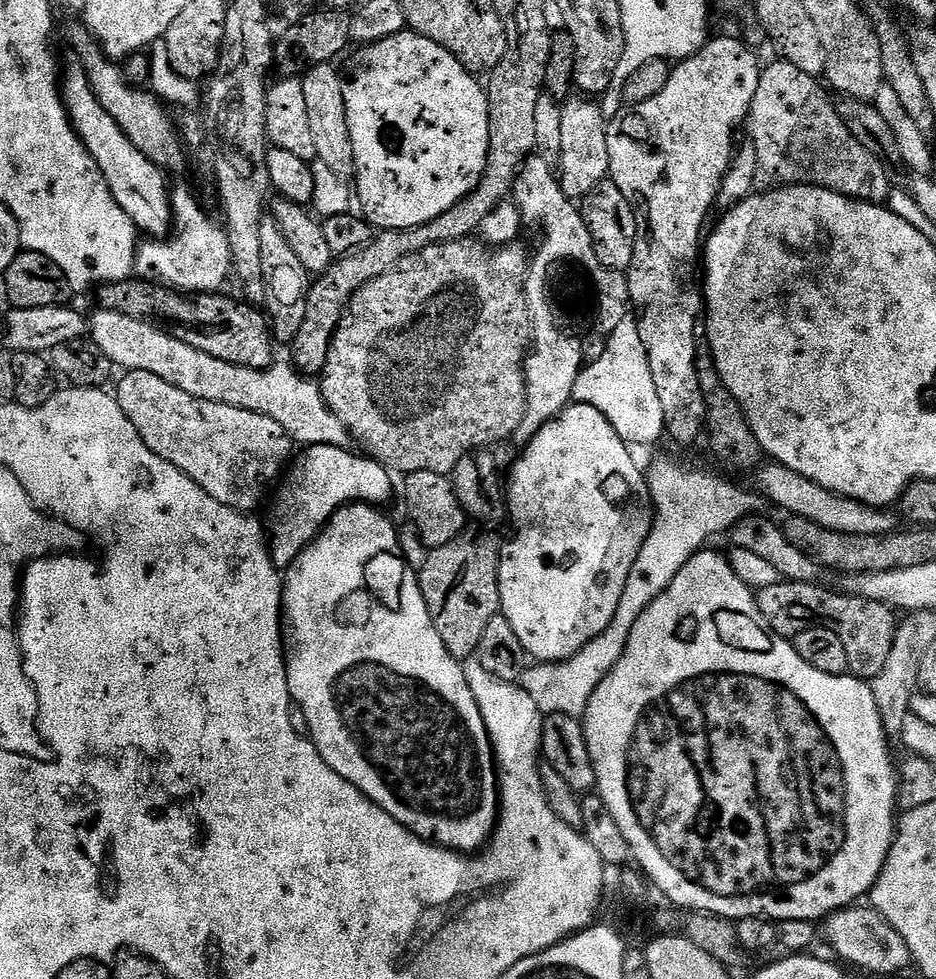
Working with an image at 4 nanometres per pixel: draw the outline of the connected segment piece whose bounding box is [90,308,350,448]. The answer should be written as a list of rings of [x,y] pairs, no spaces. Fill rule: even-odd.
[[[105,308],[96,310],[92,320],[90,316],[90,339],[98,346],[98,350],[102,350],[102,354],[106,354],[106,358],[112,361],[113,365],[120,367],[121,364],[121,369],[158,374],[158,378],[178,386],[178,390],[186,390],[186,394],[194,398],[238,406],[242,410],[250,410],[258,414],[266,414],[266,418],[274,418],[274,422],[278,422],[278,426],[282,426],[282,430],[286,430],[288,437],[297,445],[329,444],[335,448],[343,448],[349,443],[348,431],[324,403],[319,383],[305,376],[303,372],[297,372],[291,363],[276,362],[271,368],[243,368],[237,364],[222,362],[210,354],[202,354],[202,350],[194,350],[194,346],[182,342],[177,336],[173,336],[171,331],[155,323],[111,312]]]

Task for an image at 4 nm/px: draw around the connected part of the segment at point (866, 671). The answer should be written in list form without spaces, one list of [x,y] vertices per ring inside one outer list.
[[[781,582],[766,586],[755,593],[754,599],[760,617],[777,636],[793,638],[802,634],[807,628],[825,628],[833,631],[842,640],[848,655],[848,667],[854,670],[859,679],[870,682],[882,674],[886,658],[890,658],[892,643],[896,637],[898,623],[893,609],[877,600],[866,600],[859,594],[839,596],[836,592],[827,592],[819,588],[819,583],[798,584]]]

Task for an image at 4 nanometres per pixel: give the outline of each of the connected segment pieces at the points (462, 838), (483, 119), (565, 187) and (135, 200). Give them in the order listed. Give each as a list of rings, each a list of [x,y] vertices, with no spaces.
[[[353,502],[344,505],[343,508],[337,508],[333,516],[329,516],[326,523],[313,535],[312,543],[307,544],[305,548],[298,554],[296,561],[283,573],[282,576],[282,612],[286,617],[286,667],[288,670],[288,693],[292,696],[293,705],[304,715],[304,720],[308,723],[306,729],[307,735],[310,737],[313,744],[316,745],[320,752],[320,757],[338,773],[343,780],[350,782],[362,793],[363,796],[368,797],[372,803],[377,804],[382,811],[390,814],[396,821],[404,828],[408,829],[413,836],[419,836],[421,840],[428,841],[433,846],[442,848],[450,848],[454,852],[461,854],[475,854],[487,845],[488,841],[492,839],[493,832],[496,831],[498,823],[498,769],[492,751],[492,740],[488,736],[488,731],[484,725],[482,714],[478,710],[478,702],[474,698],[474,694],[468,685],[468,678],[465,669],[460,669],[461,661],[457,657],[452,656],[446,650],[446,646],[442,646],[442,638],[438,638],[438,630],[432,621],[432,615],[428,613],[428,607],[424,601],[424,592],[420,588],[420,581],[417,573],[408,569],[408,564],[399,556],[400,540],[396,537],[396,528],[387,520],[386,517],[380,513],[379,507]]]
[[[405,30],[394,34],[390,38],[382,38],[373,44],[366,44],[355,49],[352,61],[348,64],[348,76],[344,80],[344,106],[346,112],[346,126],[349,130],[348,141],[352,143],[353,169],[354,169],[354,196],[360,199],[359,211],[373,229],[387,230],[389,228],[413,228],[422,226],[438,214],[444,214],[468,196],[470,190],[480,181],[484,173],[490,136],[490,124],[488,118],[488,94],[483,83],[480,84],[475,75],[463,68],[454,58],[454,54],[447,52],[438,42],[434,42],[425,36],[419,36],[417,32]]]
[[[580,98],[584,100],[572,100],[567,105],[566,103],[561,107],[560,114],[561,114],[561,120],[562,120],[562,150],[560,151],[560,158],[558,161],[558,179],[560,182],[560,188],[562,191],[565,192],[567,198],[573,202],[580,202],[584,196],[590,194],[592,190],[596,186],[598,186],[599,183],[601,183],[603,180],[609,179],[608,175],[608,151],[606,150],[606,134],[608,133],[607,127],[606,127],[606,121],[604,118],[604,115],[602,114],[602,110],[600,109],[599,103],[593,102],[592,104],[590,101],[591,99],[588,98]]]
[[[78,66],[73,68],[67,74],[66,80],[63,79],[61,96],[76,136],[97,162],[100,173],[110,186],[114,200],[118,202],[118,206],[122,206],[122,210],[126,210],[126,214],[135,222],[137,229],[148,238],[167,236],[172,227],[172,204],[170,188],[169,185],[166,186],[163,169],[150,162],[144,154],[140,155],[140,164],[132,160],[132,152],[128,152],[128,148],[133,148],[134,144],[94,97],[88,76],[83,69]]]

